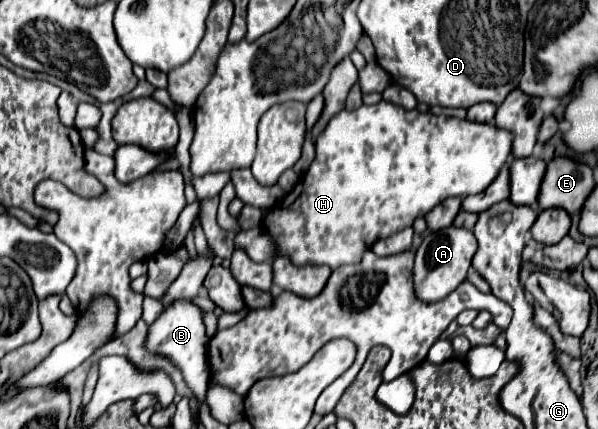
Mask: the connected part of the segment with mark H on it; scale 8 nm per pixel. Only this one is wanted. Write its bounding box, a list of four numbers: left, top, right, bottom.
[265,100,513,270]

